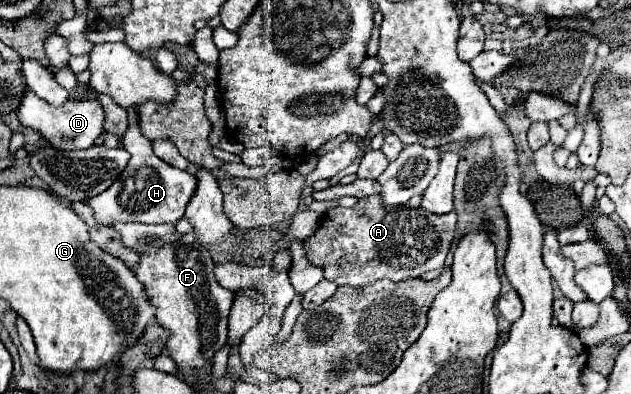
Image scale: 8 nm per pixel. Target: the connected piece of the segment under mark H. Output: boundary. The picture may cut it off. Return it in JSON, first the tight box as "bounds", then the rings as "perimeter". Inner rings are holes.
{"bounds":[85,107,195,227],"perimeter":[[[127,107],[129,125],[123,135],[123,147],[131,153],[131,161],[123,175],[101,195],[85,201],[93,209],[93,217],[99,225],[111,227],[117,221],[139,221],[139,223],[177,223],[185,205],[195,191],[195,179],[189,171],[175,171],[175,167],[163,163],[153,153],[153,143],[141,133],[141,121],[135,107]]]}

